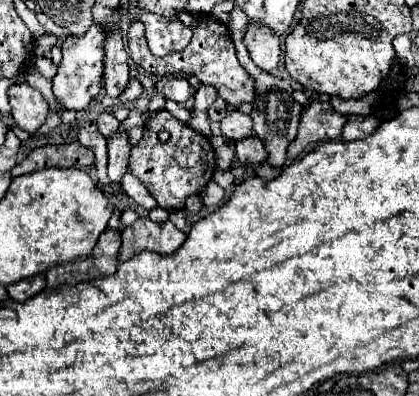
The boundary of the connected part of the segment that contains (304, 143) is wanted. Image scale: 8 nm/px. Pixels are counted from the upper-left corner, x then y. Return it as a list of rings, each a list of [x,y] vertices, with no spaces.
[[[312,100],[302,108],[298,136],[292,146],[288,146],[288,158],[300,158],[308,146],[336,140],[342,134],[342,126],[346,124],[346,116],[332,108],[328,102]]]

